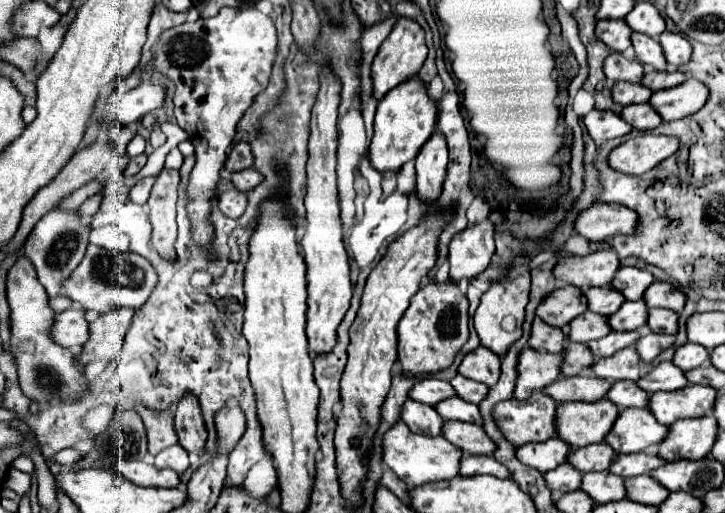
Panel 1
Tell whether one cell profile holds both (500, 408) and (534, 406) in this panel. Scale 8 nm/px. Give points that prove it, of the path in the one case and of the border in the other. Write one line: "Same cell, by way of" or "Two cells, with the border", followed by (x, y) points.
Same cell, by way of (516, 413)

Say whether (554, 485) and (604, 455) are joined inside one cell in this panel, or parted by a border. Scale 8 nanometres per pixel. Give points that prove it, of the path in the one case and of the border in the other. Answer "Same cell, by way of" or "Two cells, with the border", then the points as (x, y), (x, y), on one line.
Two cells, with the border (568, 462), (571, 463), (573, 467), (576, 467), (576, 470), (579, 470), (581, 471), (581, 473), (584, 474)

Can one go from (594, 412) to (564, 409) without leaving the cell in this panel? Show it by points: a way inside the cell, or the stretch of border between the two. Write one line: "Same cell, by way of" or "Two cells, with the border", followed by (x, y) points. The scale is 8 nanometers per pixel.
Same cell, by way of (579, 411)

